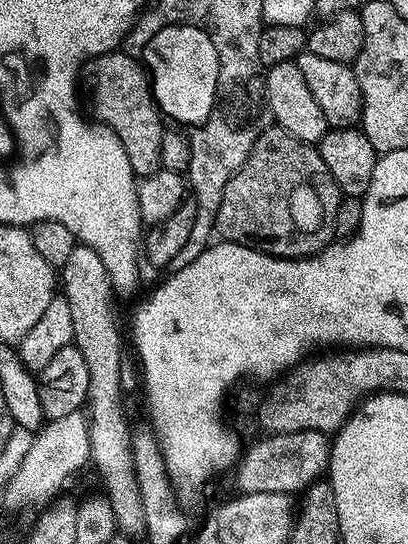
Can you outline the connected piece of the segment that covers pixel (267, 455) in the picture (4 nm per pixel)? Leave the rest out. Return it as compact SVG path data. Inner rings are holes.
M297 430L296 432L277 432L274 434L264 435L264 440L259 440L251 449L244 451L237 467L234 469L233 477L235 476L235 484L239 487L238 491L243 494L296 494L295 492L306 493L310 489L311 485L316 483L320 479L319 476L328 471L331 463L331 445L333 443L332 437L326 432L318 432L317 430Z

